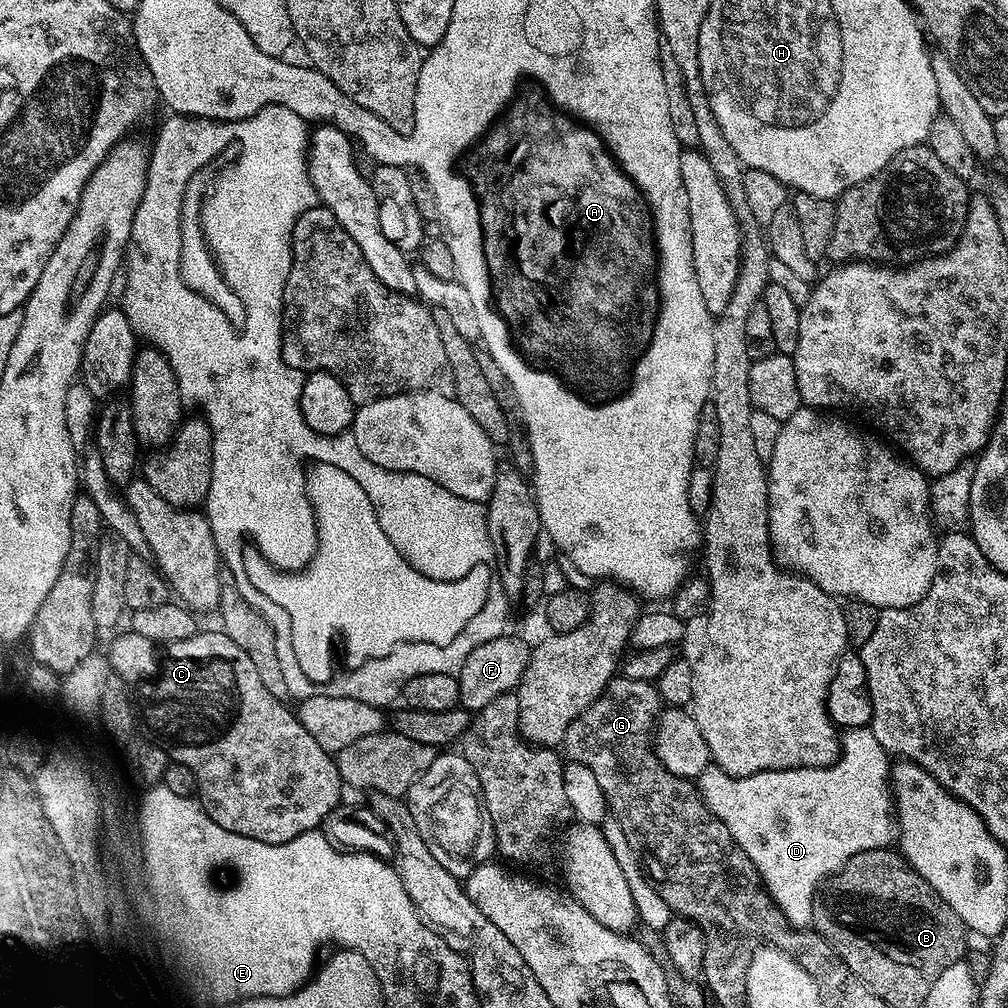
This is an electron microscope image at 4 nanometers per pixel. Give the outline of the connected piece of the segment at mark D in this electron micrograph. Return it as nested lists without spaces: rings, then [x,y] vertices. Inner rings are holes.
[[[871,727],[850,728],[840,736],[840,757],[834,763],[825,768],[791,768],[790,770],[766,770],[758,774],[749,776],[731,776],[726,774],[726,770],[710,766],[698,778],[698,787],[701,796],[703,796],[709,810],[723,822],[726,830],[734,834],[734,842],[742,846],[742,850],[754,862],[758,874],[764,879],[764,885],[768,888],[768,895],[771,903],[776,904],[786,914],[788,923],[796,929],[807,929],[812,924],[812,915],[814,914],[814,898],[819,892],[821,884],[829,876],[841,868],[854,854],[862,854],[866,850],[878,850],[879,848],[892,848],[898,840],[898,825],[896,823],[896,813],[894,811],[894,797],[892,795],[892,786],[890,783],[890,757],[888,751],[874,738]]]

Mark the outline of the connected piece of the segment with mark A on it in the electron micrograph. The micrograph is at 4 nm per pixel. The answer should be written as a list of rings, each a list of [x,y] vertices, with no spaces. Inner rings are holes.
[[[521,91],[509,103],[496,123],[484,133],[476,152],[476,168],[466,172],[480,202],[480,221],[484,234],[484,253],[488,277],[492,280],[492,299],[500,317],[508,324],[514,343],[529,361],[543,366],[552,375],[560,377],[573,392],[592,402],[615,400],[629,387],[638,361],[652,345],[656,319],[660,316],[660,283],[656,281],[658,253],[656,229],[652,223],[652,209],[640,188],[620,169],[604,139],[595,128],[579,121],[575,115],[556,107],[543,91]],[[545,280],[552,289],[544,292],[540,283]]]

